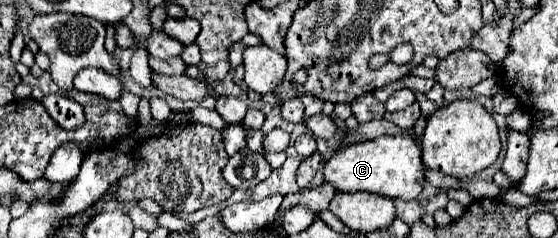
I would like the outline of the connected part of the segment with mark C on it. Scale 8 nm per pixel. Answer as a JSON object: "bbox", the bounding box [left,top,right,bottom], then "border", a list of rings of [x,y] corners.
{"bbox":[324,136,424,200],"border":[[[380,136],[368,142],[350,144],[344,148],[338,148],[330,160],[324,164],[324,182],[334,186],[336,192],[376,192],[380,196],[388,198],[402,198],[402,200],[414,200],[422,192],[424,186],[424,164],[420,158],[420,146],[412,136]]]}

